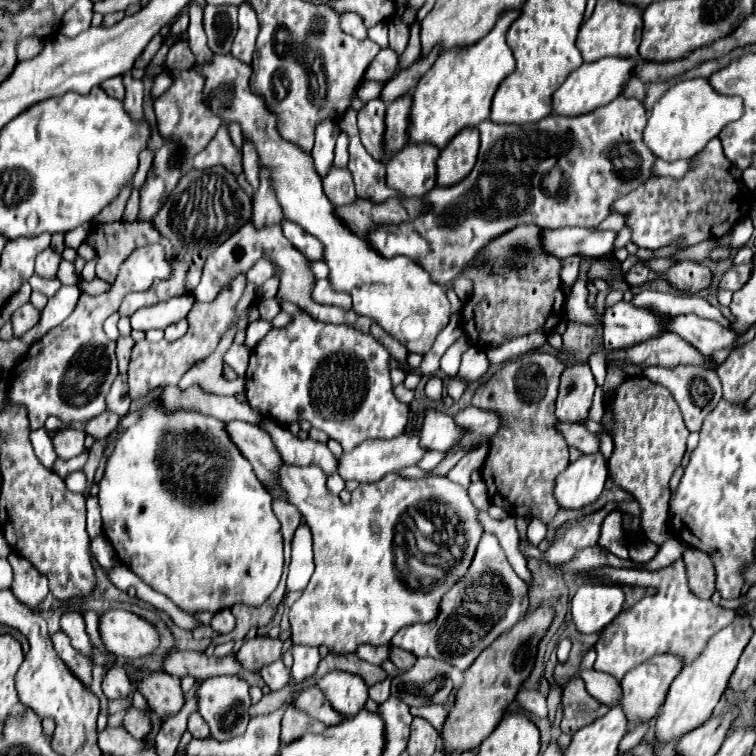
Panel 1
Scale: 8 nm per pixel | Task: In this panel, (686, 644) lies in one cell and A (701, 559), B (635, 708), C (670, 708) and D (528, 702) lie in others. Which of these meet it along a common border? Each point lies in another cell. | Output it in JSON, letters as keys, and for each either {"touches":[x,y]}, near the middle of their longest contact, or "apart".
{"A":{"touches":[689,587]},"B":{"touches":[653,656]},"C":{"touches":[710,636]},"D":"apart"}

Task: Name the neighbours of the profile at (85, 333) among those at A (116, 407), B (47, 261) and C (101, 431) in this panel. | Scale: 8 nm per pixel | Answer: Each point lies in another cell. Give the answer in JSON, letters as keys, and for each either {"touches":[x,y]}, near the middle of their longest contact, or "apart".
{"A":{"touches":[108,391]},"B":"apart","C":{"touches":[94,416]}}

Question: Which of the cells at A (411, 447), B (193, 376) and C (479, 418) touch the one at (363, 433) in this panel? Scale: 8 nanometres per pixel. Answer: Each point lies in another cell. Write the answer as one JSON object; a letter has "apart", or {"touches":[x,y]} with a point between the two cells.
{"A":{"touches":[374,439]},"B":{"touches":[244,386]},"C":"apart"}

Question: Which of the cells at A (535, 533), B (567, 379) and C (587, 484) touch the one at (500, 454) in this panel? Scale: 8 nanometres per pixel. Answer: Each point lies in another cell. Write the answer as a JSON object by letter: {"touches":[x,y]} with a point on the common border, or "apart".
{"A":{"touches":[539,517]},"B":{"touches":[557,395]},"C":{"touches":[554,484]}}

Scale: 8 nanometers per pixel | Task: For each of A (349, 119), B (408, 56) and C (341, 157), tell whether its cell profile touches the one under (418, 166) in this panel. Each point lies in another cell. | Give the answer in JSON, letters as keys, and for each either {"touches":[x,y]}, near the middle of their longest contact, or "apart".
{"A":{"touches":[390,186]},"B":"apart","C":"apart"}

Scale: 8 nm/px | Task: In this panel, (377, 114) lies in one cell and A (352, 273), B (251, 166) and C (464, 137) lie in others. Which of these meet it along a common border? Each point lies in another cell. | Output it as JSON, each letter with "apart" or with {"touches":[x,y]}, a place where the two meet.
{"A":"apart","B":"apart","C":"apart"}

